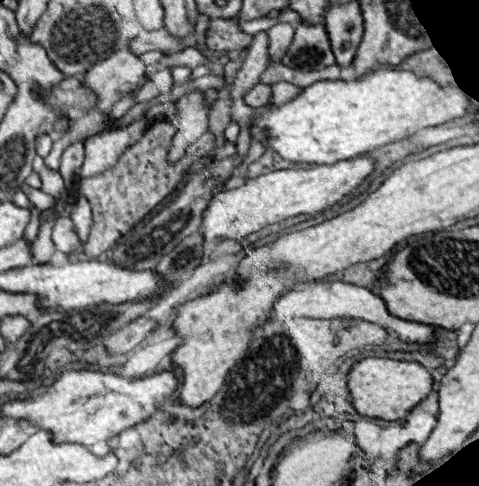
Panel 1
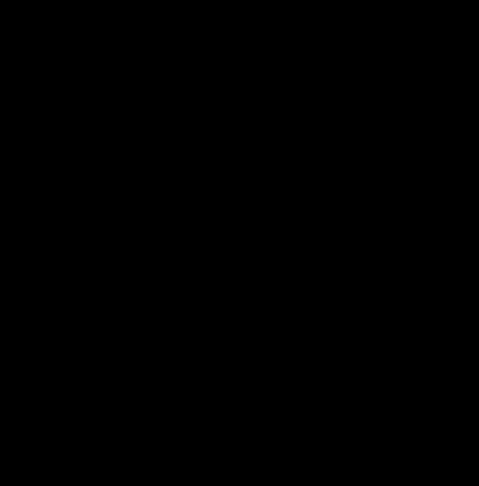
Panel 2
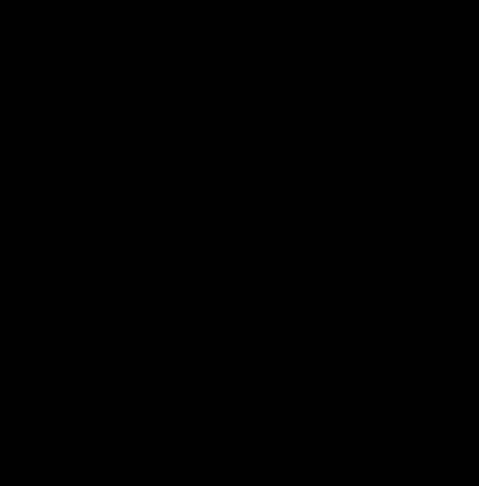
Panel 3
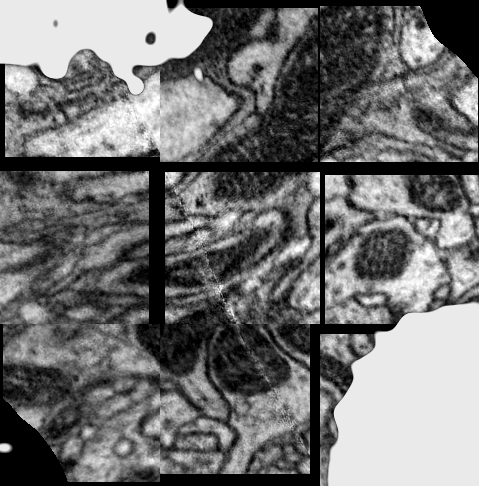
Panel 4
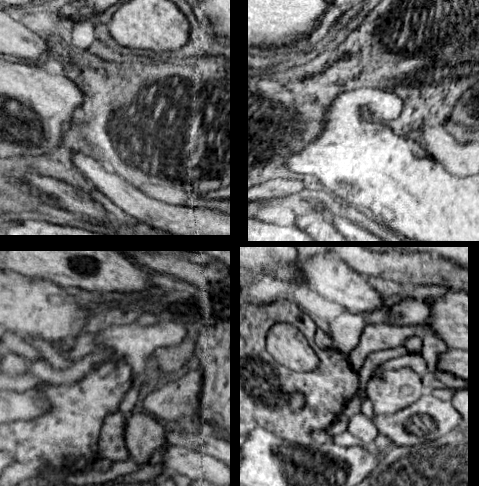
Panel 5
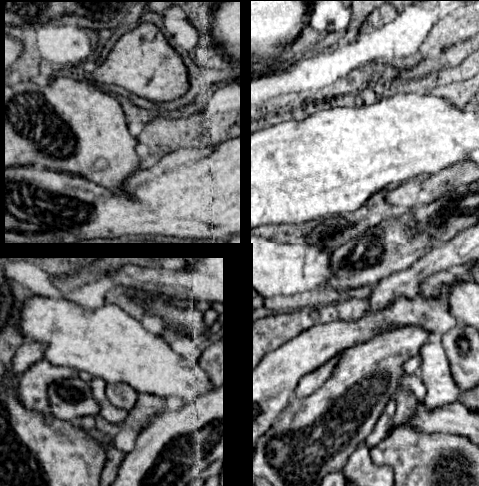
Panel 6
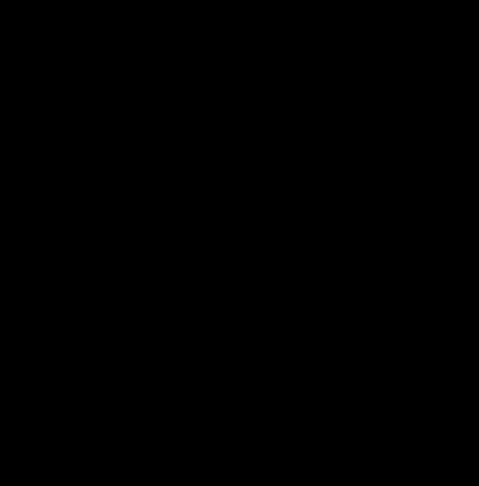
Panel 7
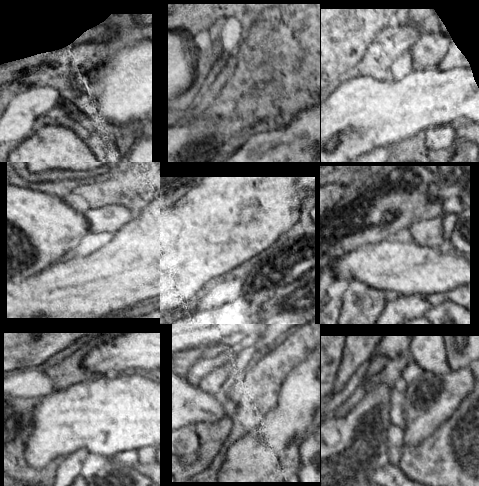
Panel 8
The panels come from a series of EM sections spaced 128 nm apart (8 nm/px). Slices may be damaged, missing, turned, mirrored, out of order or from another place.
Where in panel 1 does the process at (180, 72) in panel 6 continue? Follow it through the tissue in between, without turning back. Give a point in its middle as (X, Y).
(387, 389)

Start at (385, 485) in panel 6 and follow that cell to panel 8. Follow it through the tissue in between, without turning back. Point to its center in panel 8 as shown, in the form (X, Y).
(395, 436)

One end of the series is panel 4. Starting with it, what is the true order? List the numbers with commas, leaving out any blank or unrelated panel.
4, 5, 1, 8, 6

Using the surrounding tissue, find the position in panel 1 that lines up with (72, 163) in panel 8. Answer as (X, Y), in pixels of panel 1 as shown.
(377, 353)

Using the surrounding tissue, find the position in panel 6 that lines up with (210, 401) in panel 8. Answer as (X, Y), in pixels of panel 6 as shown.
(157, 359)

